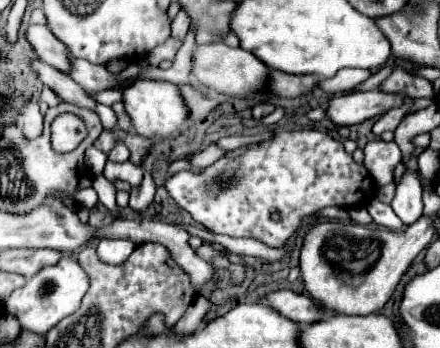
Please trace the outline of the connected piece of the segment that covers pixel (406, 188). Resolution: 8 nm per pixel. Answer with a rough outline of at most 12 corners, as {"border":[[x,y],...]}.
{"border":[[415,149],[409,169],[397,185],[395,199],[391,201],[397,217],[411,225],[423,215],[421,183],[413,175],[417,169]]}

